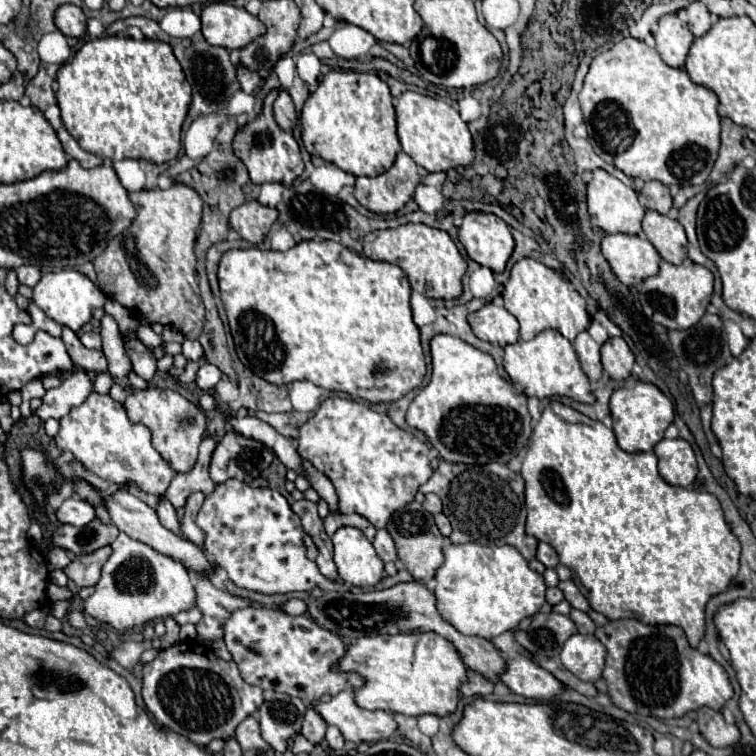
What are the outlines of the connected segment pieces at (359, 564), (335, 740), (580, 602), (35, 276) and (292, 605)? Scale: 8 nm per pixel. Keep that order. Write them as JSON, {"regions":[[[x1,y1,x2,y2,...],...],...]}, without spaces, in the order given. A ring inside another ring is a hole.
{"regions":[[[340,527,332,535,334,563,340,577,352,587,374,587,384,579,384,561,356,527]],[[328,725,328,729,326,729,326,741,328,741,328,745,330,745,332,749,342,749,342,747,344,747,344,737,342,737,342,733,338,731,338,727,330,727,330,725]],[[560,581,560,583,558,583,558,587,562,589,562,593,564,593,566,601,568,601,574,609,584,611,584,613,588,613,588,611,590,611,590,603,588,603,588,599,580,593,580,589,576,587,576,583,574,583,574,581]],[[22,265,16,269,16,275,18,275,18,281,28,285,28,287,34,287,38,281,40,281,40,269,34,267,34,265]],[[290,599,282,605,282,609,288,613,288,615,304,615,308,611,308,605,302,601,302,599]]]}

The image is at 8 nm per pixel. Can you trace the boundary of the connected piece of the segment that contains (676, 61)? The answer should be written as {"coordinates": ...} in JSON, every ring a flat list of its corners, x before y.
{"coordinates":[[666,15,658,23,656,37,656,51,660,53,662,61,670,67,682,69,688,57,688,51,694,43,694,35,676,15]]}

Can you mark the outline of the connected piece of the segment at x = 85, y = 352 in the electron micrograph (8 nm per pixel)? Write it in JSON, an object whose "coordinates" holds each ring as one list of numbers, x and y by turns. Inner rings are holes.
{"coordinates":[[64,327,62,341,64,341,64,345,68,349,68,355,70,355,70,359,72,359,72,363,76,367,82,367,82,369,86,369,90,373,92,371,96,371,96,373,106,371,106,357,104,357,104,353,102,351,94,351,94,349,86,349,72,329]]}

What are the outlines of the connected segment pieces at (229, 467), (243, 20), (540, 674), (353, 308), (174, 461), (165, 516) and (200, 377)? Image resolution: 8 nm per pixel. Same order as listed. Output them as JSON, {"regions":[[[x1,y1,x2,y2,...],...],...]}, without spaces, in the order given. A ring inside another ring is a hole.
{"regions":[[[228,431,214,449,210,477,214,483,224,483,230,477,252,483,270,467,272,459,274,453,264,443]],[[210,3,204,7,202,15,202,35,210,45,226,47,228,51,242,49,246,43,252,43,266,27,262,21,248,13,244,7,230,3]],[[528,657,508,661,508,669,502,675,502,681,512,693,534,701,550,701,564,691,562,681,558,681,550,671,542,669]],[[273,229,266,236,263,242,265,251,226,251,220,259,218,283,222,303,242,365,274,385,306,379,318,387,344,391,370,403,398,401,412,389,420,387,426,375,426,363,420,333,412,321,412,289,406,273,398,265,372,261,336,241,296,241,296,245,284,253,278,249,274,251,270,239,276,231,280,229]],[[150,387,144,391,130,391,128,399,124,401,124,409,132,423,142,423,150,429,154,449,170,463,170,467,174,467,176,473,186,473,194,467,198,459,198,445,206,431,206,417,198,405,190,403,176,391]],[[160,497,160,503,156,507,156,513,160,517,160,523,174,531,174,533,180,533,180,523,178,523,178,517,176,517,176,509,172,507,172,503,166,499,166,497]],[[206,363,206,365,202,365,202,367,198,369,196,385,198,385,200,389,204,389,204,391,210,391,210,389,214,389,214,385,218,383,220,377,222,377,222,371,220,371,216,365]]]}

